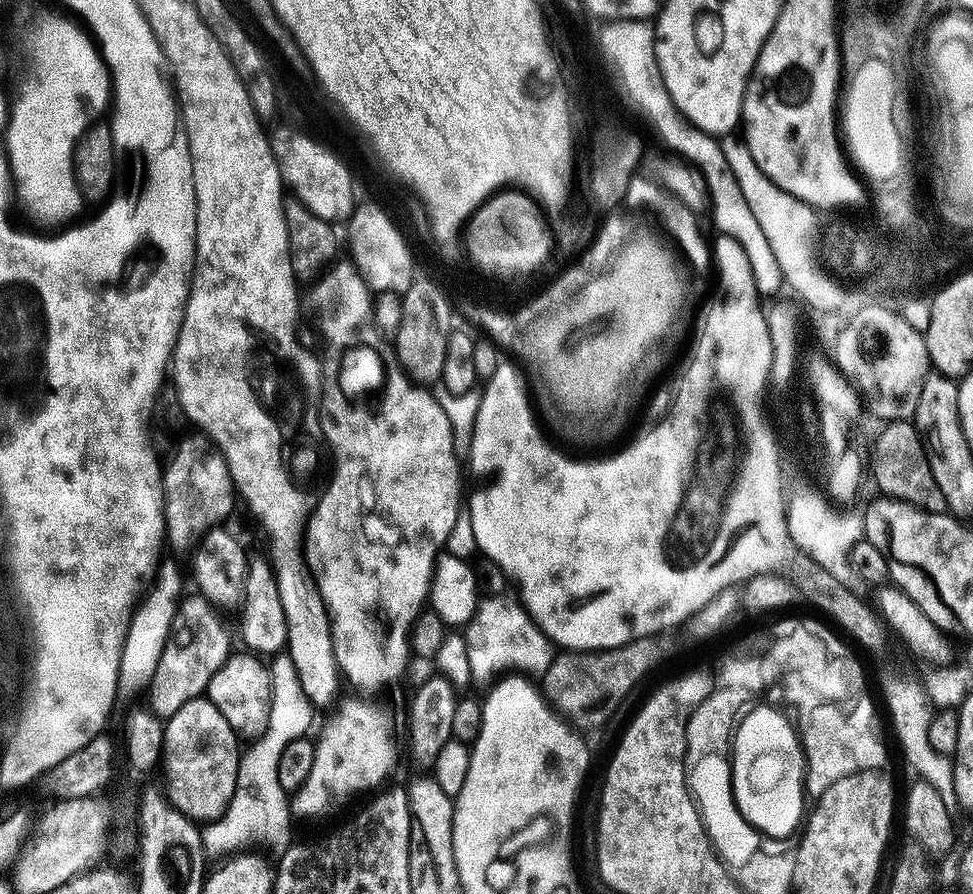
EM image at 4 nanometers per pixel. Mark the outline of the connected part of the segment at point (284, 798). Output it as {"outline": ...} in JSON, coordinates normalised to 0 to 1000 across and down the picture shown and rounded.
{"outline":[[[295,732],[285,733],[279,739],[277,751],[277,808],[273,808],[271,820],[250,838],[245,857],[245,875],[240,879],[240,893],[236,893],[236,902],[232,902],[223,917],[213,918],[206,926],[208,946],[215,959],[233,960],[256,946],[263,946],[259,945],[263,943],[272,944],[281,949],[281,954],[287,955],[295,951],[302,940],[298,890],[286,875],[286,848],[290,848],[290,839],[294,839],[298,830],[318,822],[317,813],[321,810],[323,793],[314,781],[314,772],[310,772],[306,749]]]}

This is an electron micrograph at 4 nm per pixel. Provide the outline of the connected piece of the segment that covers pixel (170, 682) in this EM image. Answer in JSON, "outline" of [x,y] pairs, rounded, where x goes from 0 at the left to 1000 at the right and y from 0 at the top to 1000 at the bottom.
{"outline":[[[190,666],[185,671],[166,736],[162,736],[160,753],[152,770],[156,776],[154,792],[161,801],[178,801],[191,790],[191,785],[206,783],[213,775],[216,758],[224,754],[224,745],[234,739],[240,721],[226,689],[229,689],[227,681],[208,666]]]}

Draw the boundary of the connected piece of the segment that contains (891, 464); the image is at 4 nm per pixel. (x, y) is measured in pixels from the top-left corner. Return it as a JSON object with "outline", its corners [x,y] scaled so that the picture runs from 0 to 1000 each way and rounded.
{"outline":[[[915,470],[900,488],[900,498],[896,501],[896,537],[900,540],[901,551],[913,555],[917,559],[926,559],[940,568],[953,573],[974,573],[972,557],[968,557],[968,548],[964,539],[960,539],[960,530],[956,530],[956,517],[950,502],[950,490],[937,470]]]}

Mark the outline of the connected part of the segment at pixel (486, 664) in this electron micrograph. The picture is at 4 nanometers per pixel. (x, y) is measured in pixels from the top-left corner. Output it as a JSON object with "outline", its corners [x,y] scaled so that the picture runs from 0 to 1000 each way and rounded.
{"outline":[[[498,666],[493,672],[493,679],[490,680],[485,689],[485,695],[476,704],[475,710],[479,718],[479,727],[483,732],[483,745],[485,746],[486,762],[491,766],[502,767],[511,758],[517,757],[522,753],[542,754],[547,758],[558,757],[559,752],[565,745],[569,733],[569,721],[560,707],[545,691],[545,687],[539,681],[539,677],[533,670],[525,666],[516,667]]]}

